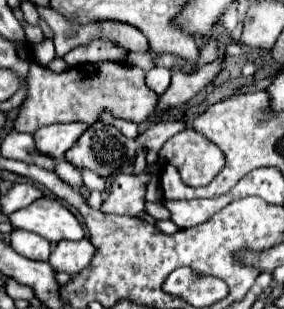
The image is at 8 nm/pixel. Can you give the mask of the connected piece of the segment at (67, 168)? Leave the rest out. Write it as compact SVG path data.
M64 158L58 160L58 166L56 166L56 174L62 178L62 182L78 188L78 190L84 190L84 182L82 182L82 174L78 172L76 166L70 166L70 162L66 162Z

